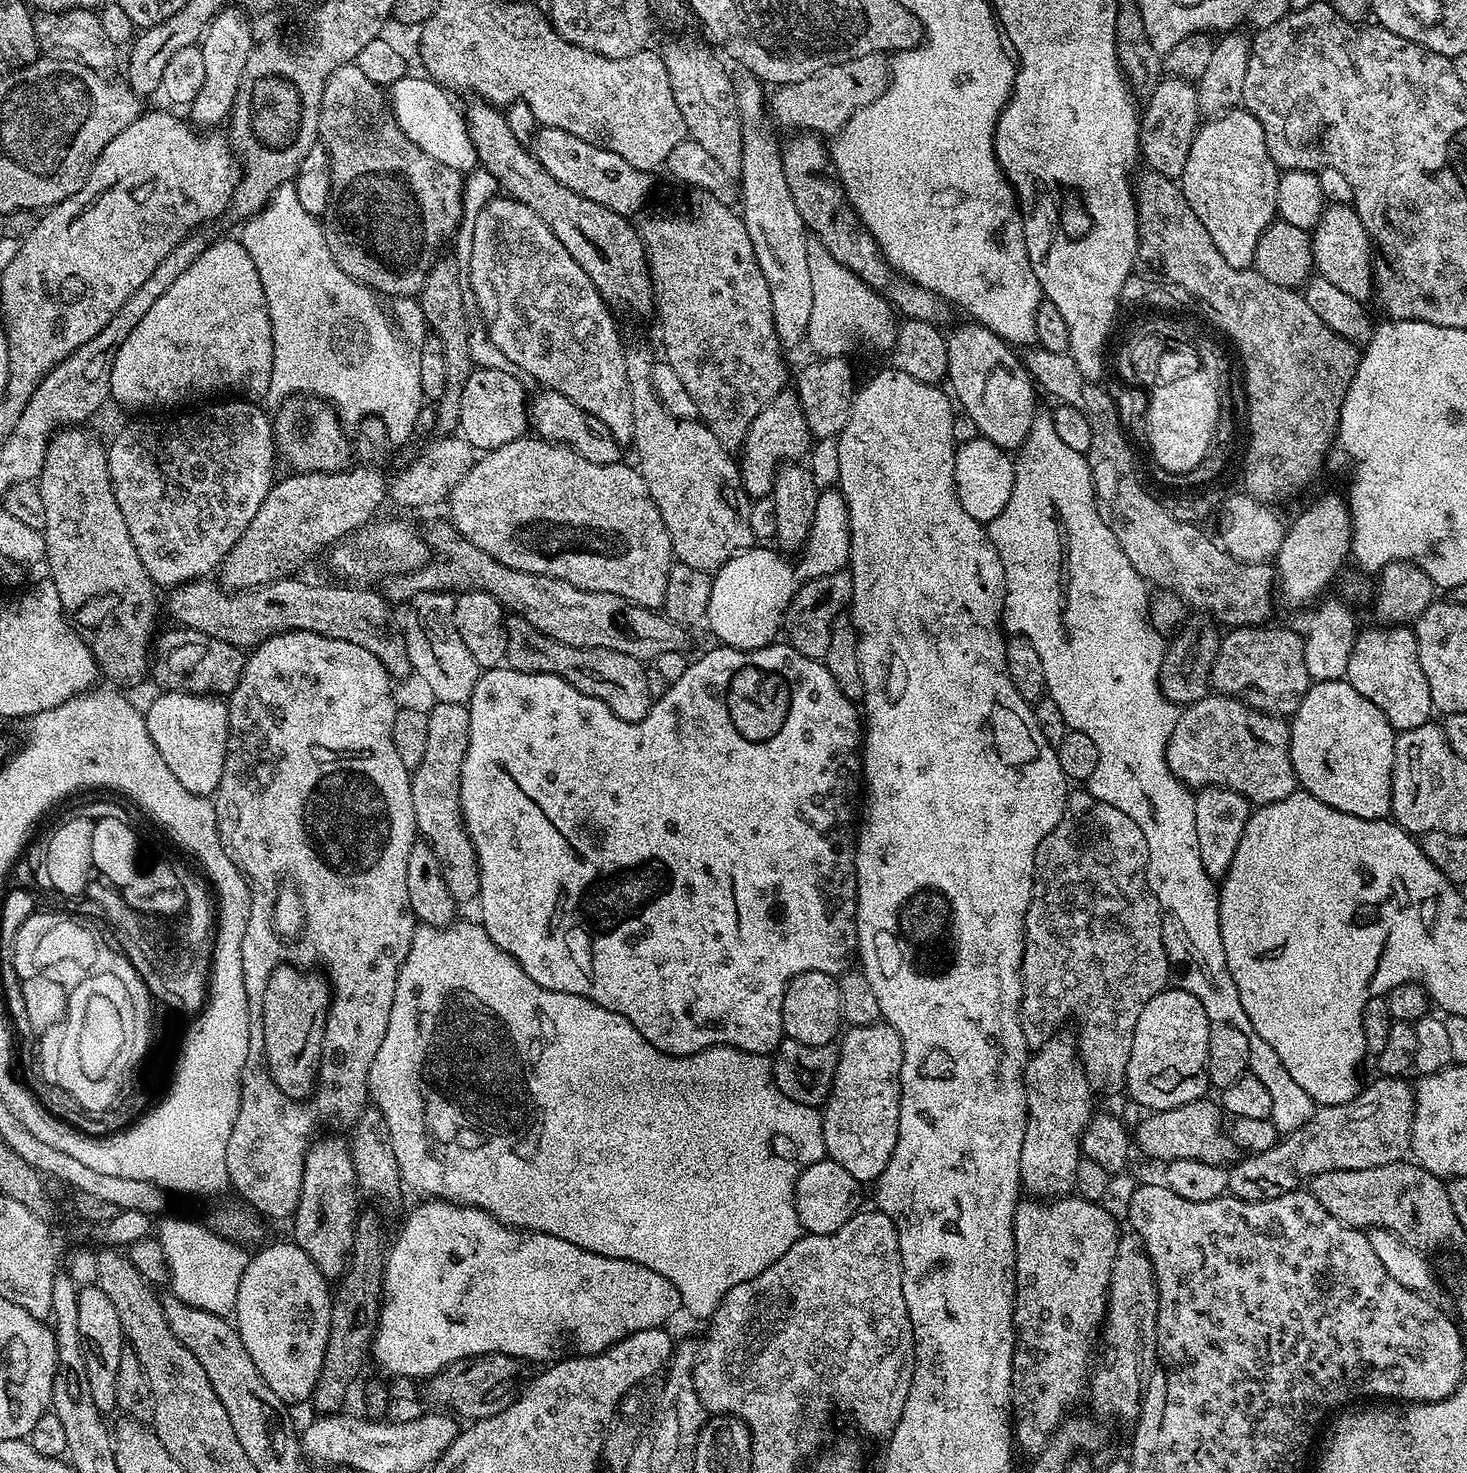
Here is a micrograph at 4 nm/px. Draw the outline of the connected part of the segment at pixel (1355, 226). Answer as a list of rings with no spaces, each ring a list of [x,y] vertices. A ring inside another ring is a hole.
[[[1328,204],[1310,235],[1312,262],[1319,276],[1350,294],[1350,298],[1371,301],[1374,296],[1374,249],[1356,209],[1351,204]]]

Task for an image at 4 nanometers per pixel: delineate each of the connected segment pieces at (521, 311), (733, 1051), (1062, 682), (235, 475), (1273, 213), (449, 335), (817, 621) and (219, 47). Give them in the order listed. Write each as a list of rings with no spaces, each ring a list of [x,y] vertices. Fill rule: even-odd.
[[[511,198],[503,199],[492,199],[479,214],[478,222],[475,223],[474,250],[471,251],[470,268],[466,273],[466,284],[470,289],[471,299],[472,296],[476,299],[476,308],[480,311],[481,316],[479,319],[488,332],[488,341],[498,350],[502,350],[502,354],[506,354],[506,358],[510,358],[510,362],[514,362],[514,366],[518,366],[525,377],[533,376],[540,386],[570,398],[570,402],[574,402],[574,406],[586,410],[586,414],[594,414],[594,418],[598,418],[598,422],[603,422],[606,430],[610,430],[610,434],[614,434],[617,444],[631,445],[634,434],[634,413],[630,406],[630,390],[628,389],[626,362],[624,361],[626,344],[625,341],[620,341],[620,332],[616,329],[615,318],[617,319],[617,317],[614,315],[613,309],[605,304],[603,298],[598,294],[594,282],[590,282],[590,278],[586,278],[586,270],[582,270],[582,266],[578,266],[578,262],[574,262],[574,258],[570,258],[566,246],[562,246],[562,242],[558,242],[558,238],[554,238],[550,226],[546,226],[546,222],[542,222],[542,218],[538,218],[538,214],[534,214],[534,210],[522,206],[522,202]]]
[[[453,922],[447,928],[417,927],[414,938],[410,942],[410,954],[406,954],[398,974],[398,986],[394,990],[394,1007],[390,1010],[390,1026],[386,1026],[386,1038],[382,1038],[382,1046],[378,1046],[378,1054],[374,1054],[374,1062],[370,1062],[368,1094],[371,1103],[378,1110],[382,1110],[386,1123],[390,1125],[390,1139],[394,1142],[394,1158],[398,1158],[401,1181],[407,1187],[409,1184],[420,1195],[420,1198],[449,1200],[451,1204],[482,1208],[485,1212],[489,1212],[494,1219],[502,1221],[510,1228],[550,1234],[554,1238],[566,1238],[566,1242],[574,1242],[574,1246],[578,1246],[582,1250],[590,1250],[594,1254],[602,1254],[606,1258],[622,1258],[630,1262],[638,1262],[642,1266],[654,1270],[654,1274],[662,1274],[662,1278],[666,1278],[680,1291],[680,1302],[685,1313],[688,1311],[692,1316],[711,1318],[714,1310],[718,1310],[722,1298],[726,1298],[726,1294],[730,1290],[734,1290],[734,1286],[738,1286],[738,1282],[746,1282],[750,1278],[762,1274],[762,1270],[766,1270],[766,1266],[778,1262],[778,1258],[782,1258],[782,1254],[786,1254],[786,1250],[790,1250],[790,1246],[794,1246],[794,1242],[800,1239],[802,1229],[794,1206],[794,1190],[802,1170],[814,1162],[825,1159],[821,1113],[802,1102],[794,1102],[794,1098],[786,1098],[786,1094],[782,1094],[782,1090],[778,1090],[778,1086],[772,1080],[772,1061],[768,1056],[759,1056],[746,1050],[723,1046],[703,1048],[701,1052],[695,1052],[692,1056],[671,1056],[665,1052],[659,1052],[654,1046],[650,1046],[650,1042],[646,1042],[646,1038],[642,1038],[642,1034],[638,1034],[638,1030],[622,1014],[618,1014],[614,1010],[606,1010],[594,1003],[593,1000],[587,1000],[578,994],[566,994],[538,986],[538,982],[534,982],[534,978],[530,978],[530,974],[526,974],[526,970],[522,970],[522,966],[518,966],[518,962],[513,956],[506,954],[506,950],[494,946],[494,942],[486,934],[483,924],[479,922],[460,923]]]
[[[1037,415],[1036,421],[1030,426],[1030,434],[1026,434],[1024,444],[1015,453],[1014,463],[1016,465],[1014,490],[1010,494],[1010,502],[1006,502],[1006,510],[1002,510],[1002,514],[998,514],[998,518],[994,518],[986,526],[990,542],[998,550],[998,558],[1002,558],[1002,570],[1004,571],[1002,627],[1005,633],[1013,636],[1024,636],[1030,642],[1030,646],[1034,646],[1034,650],[1038,650],[1038,658],[1042,658],[1042,670],[1046,673],[1047,695],[1058,706],[1058,710],[1062,710],[1062,718],[1068,724],[1069,729],[1086,734],[1094,741],[1094,746],[1098,746],[1098,766],[1094,770],[1094,774],[1090,774],[1090,778],[1086,782],[1086,791],[1094,798],[1114,806],[1114,810],[1122,810],[1122,814],[1126,814],[1126,818],[1130,818],[1138,826],[1138,830],[1142,830],[1142,834],[1146,838],[1146,850],[1148,851],[1146,874],[1144,875],[1148,879],[1148,889],[1154,894],[1154,898],[1160,904],[1161,909],[1167,915],[1169,912],[1172,915],[1173,922],[1184,931],[1184,936],[1188,939],[1189,946],[1192,947],[1192,956],[1196,959],[1188,960],[1184,964],[1189,976],[1182,980],[1183,987],[1195,994],[1198,1002],[1202,1002],[1202,1010],[1206,1010],[1212,1024],[1234,1026],[1234,1030],[1240,1031],[1246,1038],[1246,1042],[1250,1046],[1248,1072],[1254,1078],[1258,1078],[1258,1082],[1262,1082],[1262,1086],[1266,1086],[1266,1091],[1270,1093],[1270,1119],[1273,1126],[1276,1127],[1277,1133],[1287,1134],[1298,1130],[1303,1123],[1310,1121],[1318,1105],[1310,1098],[1310,1094],[1306,1094],[1306,1090],[1302,1090],[1302,1086],[1298,1082],[1294,1082],[1294,1078],[1286,1071],[1286,1066],[1282,1066],[1282,1058],[1278,1058],[1278,1054],[1274,1054],[1274,1050],[1270,1050],[1270,1046],[1266,1042],[1262,1042],[1262,1038],[1258,1036],[1258,1030],[1254,1030],[1252,1020],[1246,1018],[1246,1010],[1242,1010],[1242,998],[1238,998],[1238,986],[1234,986],[1234,978],[1230,974],[1226,962],[1226,950],[1222,946],[1220,897],[1214,891],[1213,879],[1208,877],[1206,870],[1202,867],[1202,857],[1198,855],[1198,834],[1194,827],[1195,795],[1171,772],[1166,762],[1166,746],[1170,734],[1174,734],[1174,722],[1178,722],[1181,709],[1160,692],[1159,667],[1162,666],[1166,640],[1161,632],[1148,620],[1150,611],[1149,585],[1138,574],[1138,570],[1134,570],[1134,566],[1130,566],[1130,558],[1126,558],[1122,546],[1118,546],[1118,538],[1114,538],[1114,533],[1106,526],[1106,522],[1102,522],[1102,518],[1098,514],[1094,482],[1090,474],[1087,455],[1078,450],[1070,450],[1070,446],[1065,446],[1062,443],[1058,438],[1058,434],[1054,434],[1054,422],[1051,415]]]
[[[228,398],[225,404],[212,404],[209,408],[200,408],[197,412],[188,412],[185,416],[172,414],[169,420],[136,420],[133,424],[128,424],[116,437],[112,444],[107,445],[108,449],[108,473],[112,479],[112,489],[114,498],[118,502],[118,510],[122,510],[122,518],[126,518],[126,526],[134,546],[138,550],[138,558],[142,558],[142,566],[150,574],[152,583],[157,586],[175,586],[178,584],[188,584],[192,580],[198,580],[215,573],[223,564],[225,556],[242,538],[246,526],[254,522],[254,514],[258,514],[258,506],[266,502],[266,494],[272,489],[274,475],[272,471],[278,464],[278,453],[276,451],[276,437],[274,435],[274,424],[266,413],[260,409],[259,403],[243,398]]]
[[[1242,106],[1221,116],[1205,119],[1196,129],[1196,137],[1186,157],[1186,166],[1178,183],[1190,210],[1206,226],[1218,254],[1235,268],[1252,267],[1258,238],[1277,219],[1280,172],[1266,150],[1262,122]]]
[[[452,256],[439,257],[432,264],[423,290],[418,298],[425,325],[442,342],[443,353],[445,355],[446,387],[442,398],[435,403],[435,430],[433,432],[435,439],[444,439],[455,435],[459,431],[463,387],[466,386],[467,378],[469,378],[474,370],[469,346],[471,323],[470,319],[468,320],[466,316],[464,296],[466,300],[464,274],[457,267],[456,261]]]
[[[845,570],[819,576],[801,583],[796,597],[784,615],[782,625],[786,633],[787,643],[792,645],[798,654],[806,654],[806,658],[823,661],[826,650],[830,647],[830,630],[834,618],[838,618],[852,602],[852,573]],[[788,632],[788,636],[787,636]]]
[[[235,6],[220,9],[208,23],[198,47],[202,50],[206,79],[202,82],[198,98],[194,98],[190,105],[190,120],[197,129],[216,130],[232,115],[234,98],[238,98],[238,85],[242,82],[242,70],[246,70],[246,58],[250,58],[254,47],[252,24],[247,14]]]

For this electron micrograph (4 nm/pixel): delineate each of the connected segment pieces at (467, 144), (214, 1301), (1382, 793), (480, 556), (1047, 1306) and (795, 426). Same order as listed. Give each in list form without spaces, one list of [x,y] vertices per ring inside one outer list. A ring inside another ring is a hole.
[[[409,74],[390,86],[390,103],[398,126],[416,146],[426,150],[432,158],[438,158],[442,166],[468,174],[477,167],[474,142],[470,142],[465,113],[452,105],[447,91],[427,75]]]
[[[164,1220],[158,1224],[158,1239],[162,1250],[166,1250],[166,1262],[170,1262],[170,1270],[172,1271],[171,1295],[198,1310],[212,1312],[215,1316],[224,1316],[235,1309],[238,1298],[238,1282],[242,1282],[242,1274],[246,1270],[250,1256],[249,1253],[246,1254],[240,1249],[239,1243],[221,1236],[209,1225],[208,1228],[196,1220]]]
[[[1347,679],[1343,680],[1317,680],[1309,688],[1307,694],[1302,698],[1298,710],[1290,717],[1290,762],[1294,766],[1296,783],[1305,792],[1309,792],[1318,802],[1326,802],[1334,810],[1342,810],[1346,814],[1354,814],[1354,818],[1366,818],[1367,820],[1383,820],[1392,811],[1392,771],[1394,770],[1394,746],[1398,732],[1393,728],[1392,723],[1370,702],[1370,698],[1362,698],[1354,686],[1348,684]]]
[[[443,523],[426,532],[435,559],[417,572],[393,575],[386,587],[389,601],[407,602],[413,596],[444,594],[449,590],[479,590],[500,601],[511,615],[522,617],[542,634],[566,646],[618,650],[618,654],[630,654],[630,658],[641,662],[655,662],[658,654],[666,654],[666,650],[684,652],[687,649],[689,629],[675,624],[663,611],[632,604],[618,594],[582,590],[553,576],[502,566],[502,562],[490,558],[490,554],[459,536],[451,523]]]
[[[1065,1194],[1059,1198],[1024,1198],[1016,1205],[1016,1213],[1012,1219],[1012,1233],[1014,1234],[1014,1250],[1016,1251],[1016,1305],[1014,1306],[1014,1314],[1012,1315],[1012,1324],[1016,1327],[1016,1345],[1014,1346],[1014,1354],[1012,1355],[1012,1415],[1014,1417],[1014,1444],[1017,1449],[1020,1448],[1024,1452],[1029,1454],[1035,1454],[1043,1450],[1048,1445],[1048,1437],[1060,1427],[1062,1421],[1065,1419],[1068,1404],[1072,1404],[1076,1399],[1083,1397],[1086,1392],[1086,1385],[1090,1375],[1090,1365],[1094,1360],[1094,1352],[1092,1356],[1092,1343],[1097,1343],[1098,1333],[1101,1331],[1104,1322],[1104,1312],[1108,1308],[1108,1283],[1110,1282],[1110,1270],[1114,1264],[1114,1254],[1118,1250],[1118,1242],[1122,1235],[1122,1228],[1116,1225],[1116,1220],[1110,1213],[1104,1209],[1103,1203],[1094,1200],[1081,1200],[1079,1196],[1075,1194]]]
[[[785,390],[776,395],[761,410],[750,426],[744,439],[744,446],[738,456],[740,486],[749,498],[771,497],[772,484],[776,481],[776,470],[785,462],[800,462],[808,452],[808,443],[814,437],[806,426],[802,406],[795,391]]]

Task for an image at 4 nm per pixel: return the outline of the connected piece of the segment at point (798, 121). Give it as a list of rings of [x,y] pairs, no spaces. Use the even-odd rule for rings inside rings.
[[[875,52],[874,54],[862,54],[862,58],[854,58],[850,62],[838,62],[834,66],[826,66],[822,70],[818,70],[818,74],[810,74],[810,78],[802,78],[802,82],[794,82],[793,84],[782,84],[779,85],[775,89],[776,92],[773,94],[771,93],[770,96],[770,112],[771,115],[774,117],[775,123],[779,125],[781,129],[784,128],[796,128],[792,130],[803,130],[805,132],[811,132],[813,134],[825,134],[824,132],[829,132],[829,134],[835,134],[840,131],[840,129],[846,126],[846,122],[853,116],[858,109],[862,106],[870,106],[870,102],[874,102],[877,100],[883,92],[888,88],[888,81],[890,79],[890,60],[885,53],[882,52]]]

